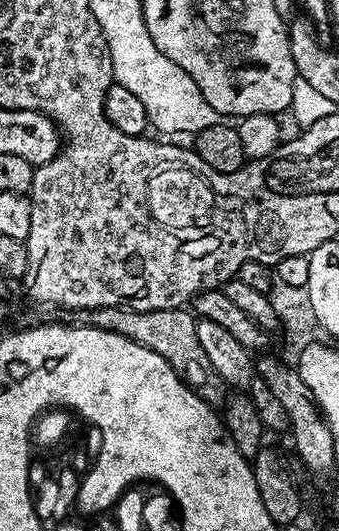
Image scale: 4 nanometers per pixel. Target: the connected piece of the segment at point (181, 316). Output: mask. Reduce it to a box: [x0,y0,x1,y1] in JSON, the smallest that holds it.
[89,306,224,408]

